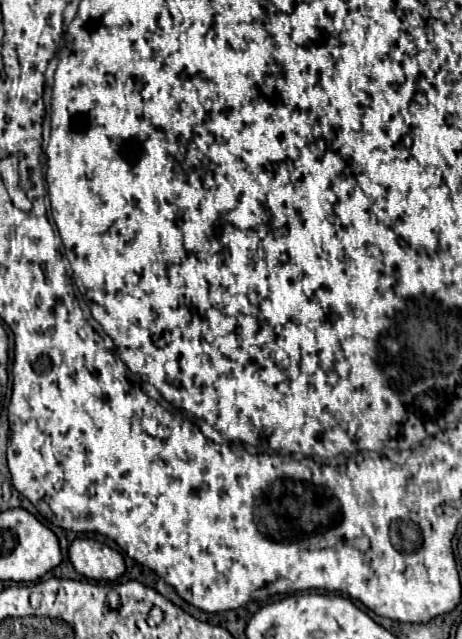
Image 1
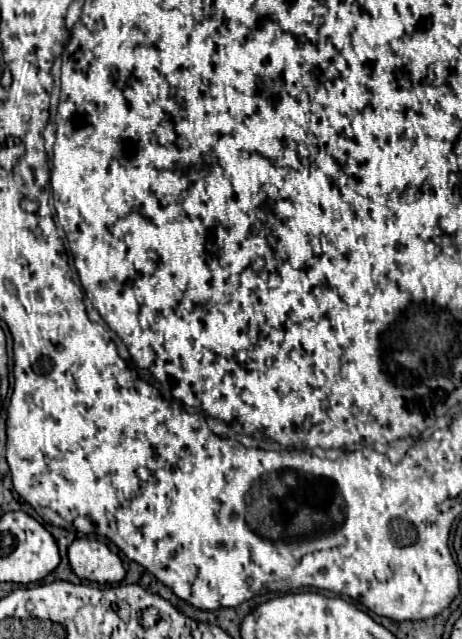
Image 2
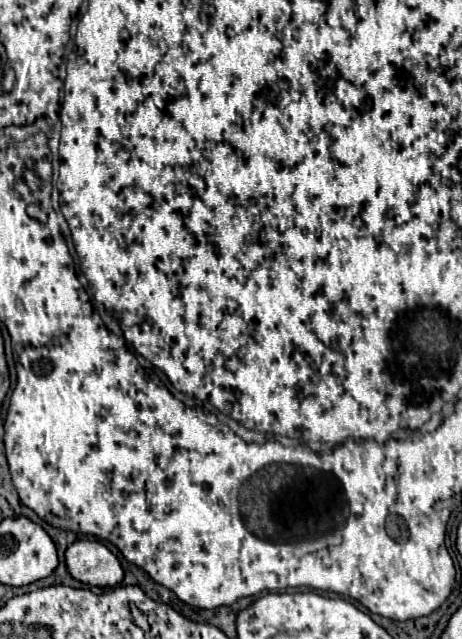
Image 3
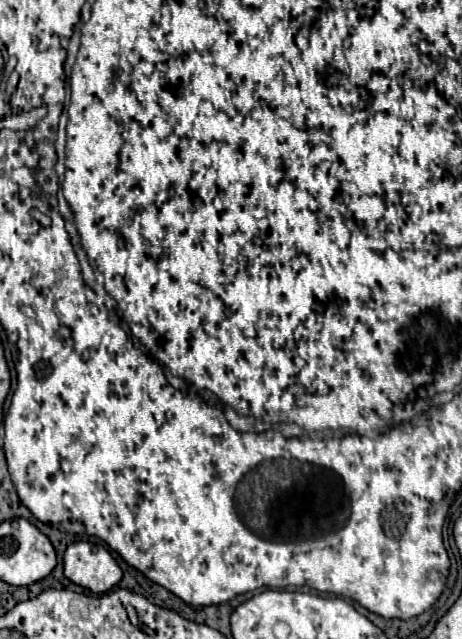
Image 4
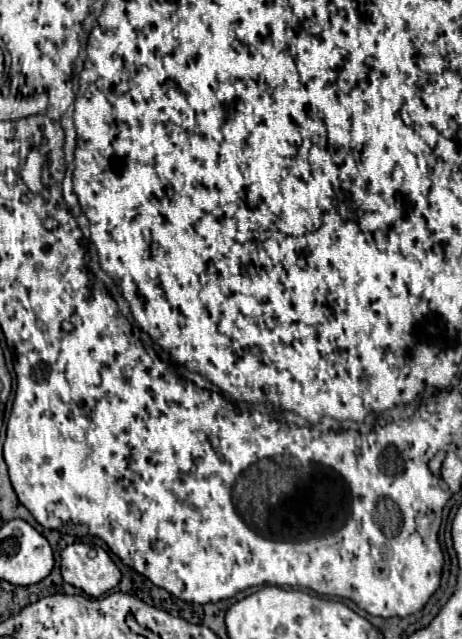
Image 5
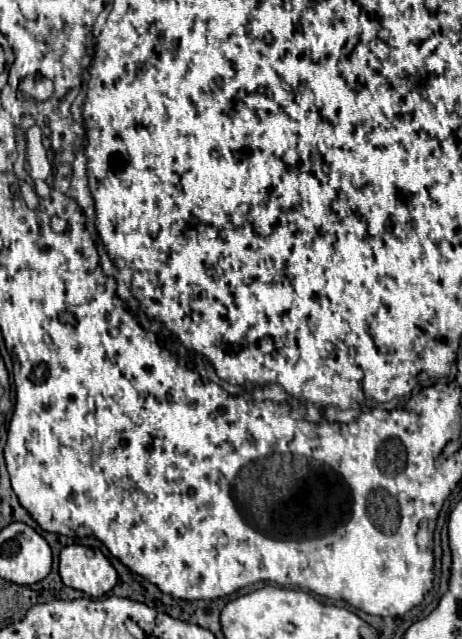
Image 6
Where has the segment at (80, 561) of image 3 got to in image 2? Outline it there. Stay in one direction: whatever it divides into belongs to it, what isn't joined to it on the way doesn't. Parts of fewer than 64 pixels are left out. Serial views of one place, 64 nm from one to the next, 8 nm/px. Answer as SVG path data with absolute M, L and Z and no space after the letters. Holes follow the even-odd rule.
M76 538L68 548L68 560L72 572L88 582L118 584L122 582L122 560L110 548L92 538Z

